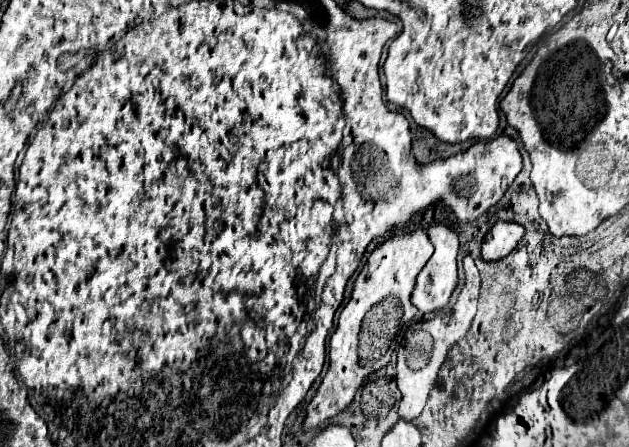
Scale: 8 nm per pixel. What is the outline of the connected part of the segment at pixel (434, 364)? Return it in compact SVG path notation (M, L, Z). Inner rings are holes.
M469 253L463 257L463 269L465 269L465 285L459 293L455 307L447 313L437 315L435 319L429 319L429 321L423 319L423 321L409 325L409 329L405 331L403 341L399 345L399 351L397 351L397 387L403 395L403 399L399 403L399 417L405 421L413 421L423 411L425 401L437 383L437 375L439 375L437 371L445 363L449 349L461 337L465 337L465 333L469 331L471 321L475 317L477 297L479 297L479 271L477 271L473 257Z

